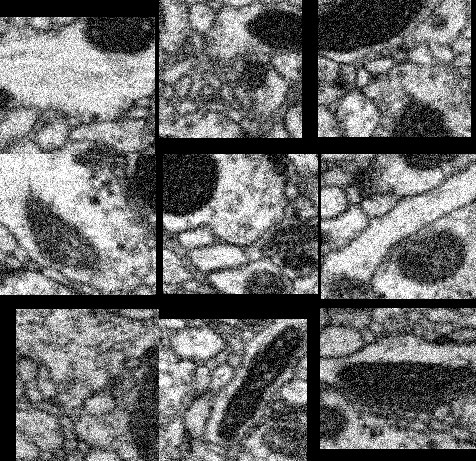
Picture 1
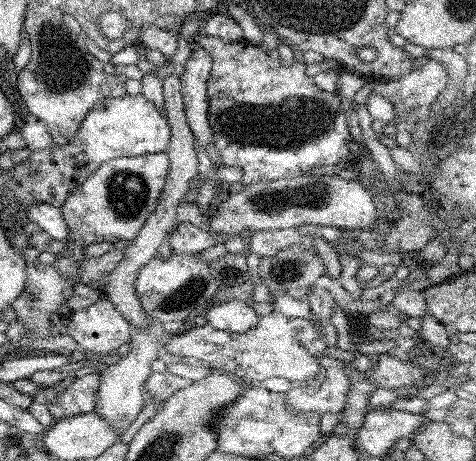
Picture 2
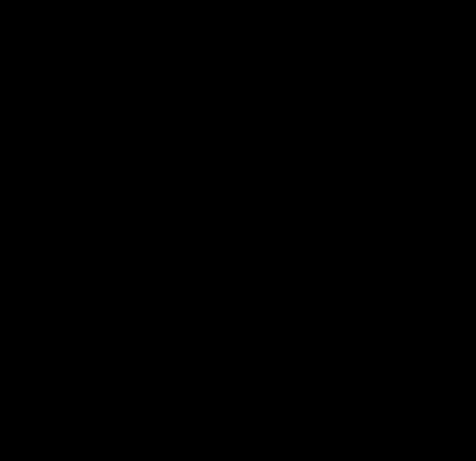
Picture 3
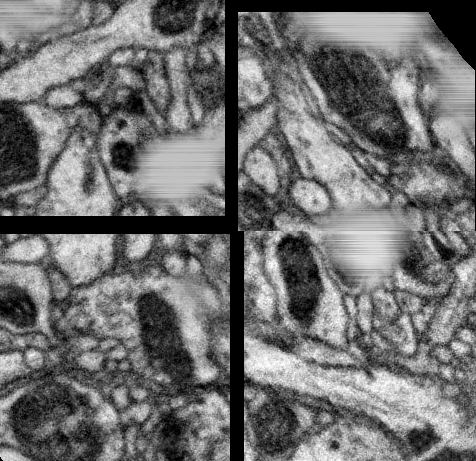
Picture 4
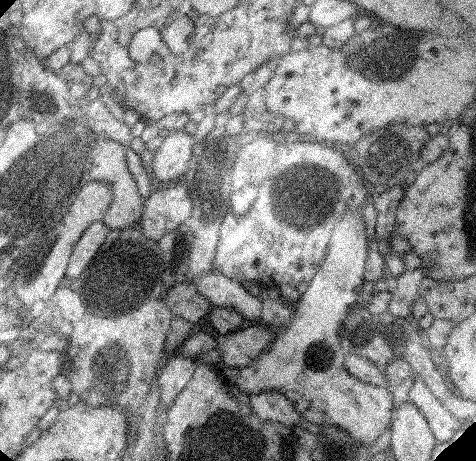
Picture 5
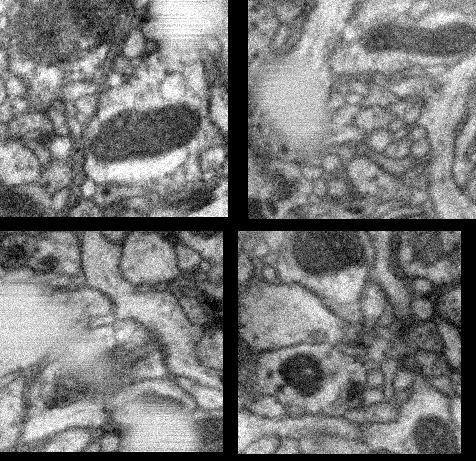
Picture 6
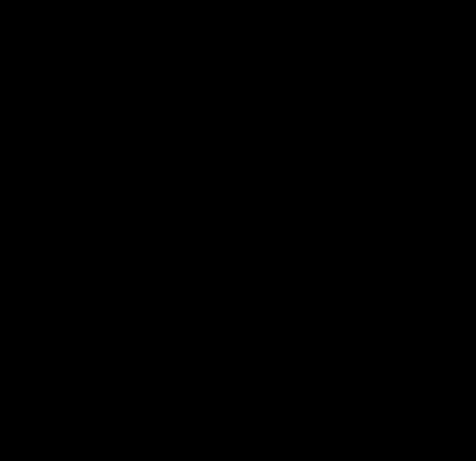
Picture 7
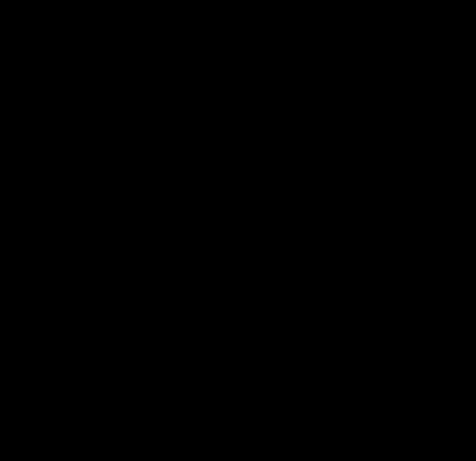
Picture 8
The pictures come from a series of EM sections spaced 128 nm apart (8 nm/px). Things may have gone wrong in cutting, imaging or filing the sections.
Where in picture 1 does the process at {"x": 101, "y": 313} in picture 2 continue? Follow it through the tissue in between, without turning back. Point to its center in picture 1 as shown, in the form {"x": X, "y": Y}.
{"x": 335, "y": 343}

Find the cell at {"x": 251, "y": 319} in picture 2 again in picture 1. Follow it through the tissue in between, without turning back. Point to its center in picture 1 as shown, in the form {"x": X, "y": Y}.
{"x": 198, "y": 344}

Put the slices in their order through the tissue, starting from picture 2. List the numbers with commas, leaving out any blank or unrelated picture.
2, 6, 4, 5, 1

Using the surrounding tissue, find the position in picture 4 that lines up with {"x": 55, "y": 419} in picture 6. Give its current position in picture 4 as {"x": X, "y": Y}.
{"x": 420, "y": 138}

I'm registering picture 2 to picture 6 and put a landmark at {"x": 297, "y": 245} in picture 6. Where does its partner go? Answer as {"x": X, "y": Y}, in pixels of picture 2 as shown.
{"x": 89, "y": 66}

